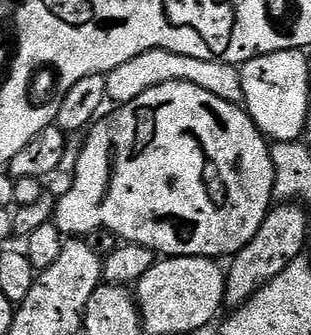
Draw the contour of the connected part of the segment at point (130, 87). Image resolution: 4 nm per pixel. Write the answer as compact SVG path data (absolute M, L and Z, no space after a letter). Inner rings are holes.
M153 49L125 61L125 65L117 65L117 69L108 71L107 99L115 105L122 105L141 97L149 89L157 85L165 85L173 81L181 81L189 85L197 85L201 89L209 89L217 97L230 103L239 103L243 98L239 67L234 63L222 61L201 61L197 57L185 57L181 53L173 53L165 49Z

